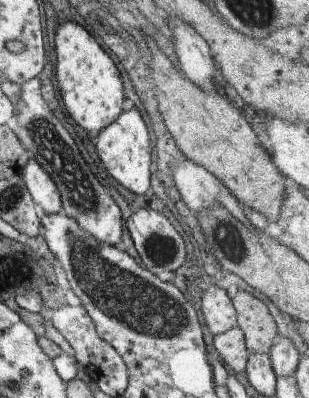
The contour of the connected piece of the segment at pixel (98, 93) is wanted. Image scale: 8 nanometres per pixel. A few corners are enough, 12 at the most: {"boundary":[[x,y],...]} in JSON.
{"boundary":[[77,22],[56,30],[66,112],[94,135],[124,104],[112,58]]}

